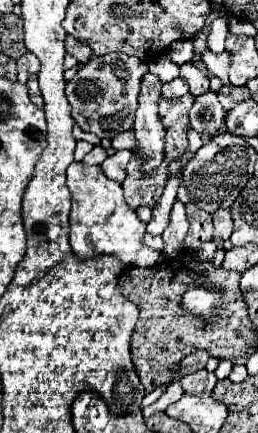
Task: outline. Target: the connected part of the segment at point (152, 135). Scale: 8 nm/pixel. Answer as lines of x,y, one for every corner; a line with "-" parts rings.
152,73
144,75
138,95
138,109
134,119
134,133
140,149
140,157
144,159
144,171
150,173
156,169
164,155
164,127
158,117
158,101
160,101
160,79

